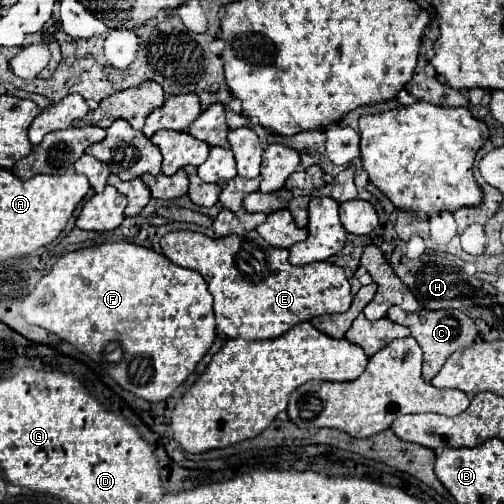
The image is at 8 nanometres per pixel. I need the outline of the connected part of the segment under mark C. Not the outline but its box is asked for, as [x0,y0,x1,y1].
[388,306,476,382]

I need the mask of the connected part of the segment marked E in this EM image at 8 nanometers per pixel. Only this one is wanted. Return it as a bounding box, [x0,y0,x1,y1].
[160,230,352,338]

